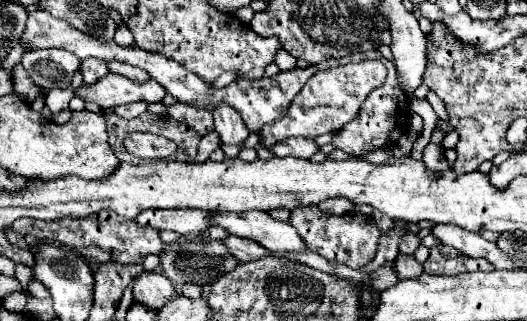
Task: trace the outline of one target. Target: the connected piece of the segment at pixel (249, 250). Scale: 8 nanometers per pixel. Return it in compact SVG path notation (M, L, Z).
M228 236L224 240L228 250L240 260L240 262L252 262L268 256L268 250L262 248L258 242L248 240L248 238L238 238L238 236Z

